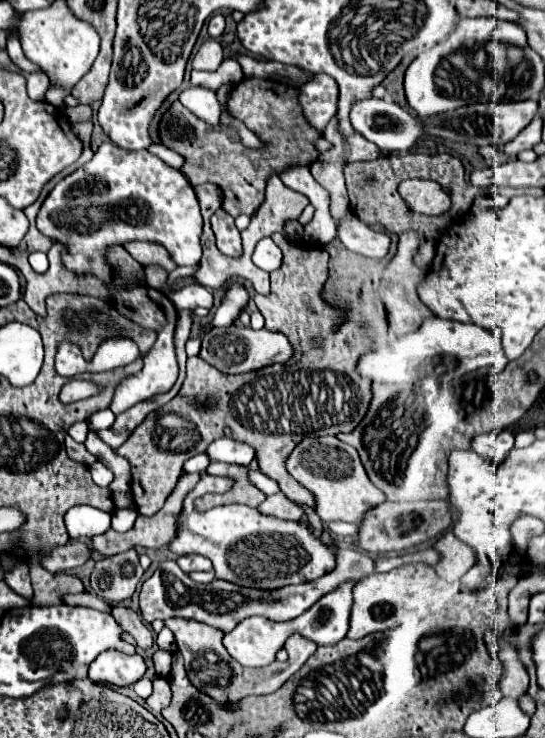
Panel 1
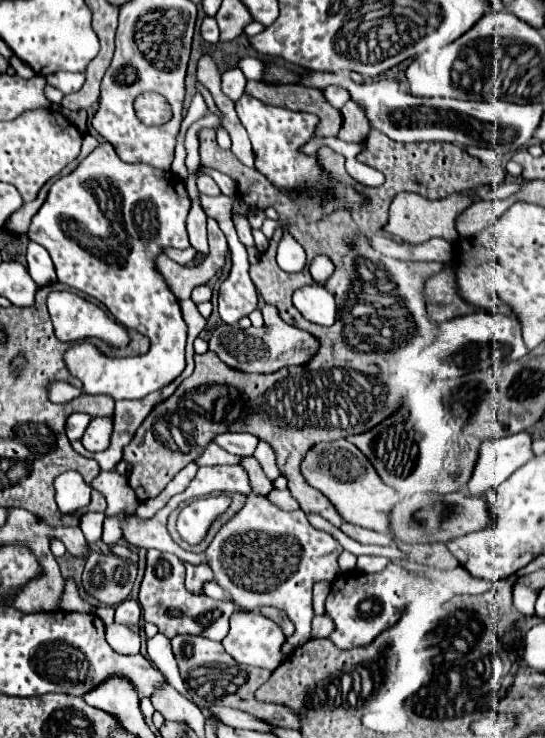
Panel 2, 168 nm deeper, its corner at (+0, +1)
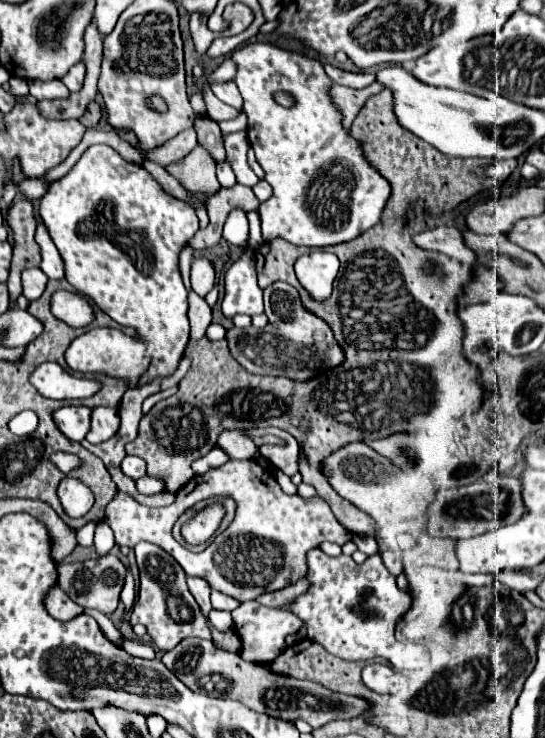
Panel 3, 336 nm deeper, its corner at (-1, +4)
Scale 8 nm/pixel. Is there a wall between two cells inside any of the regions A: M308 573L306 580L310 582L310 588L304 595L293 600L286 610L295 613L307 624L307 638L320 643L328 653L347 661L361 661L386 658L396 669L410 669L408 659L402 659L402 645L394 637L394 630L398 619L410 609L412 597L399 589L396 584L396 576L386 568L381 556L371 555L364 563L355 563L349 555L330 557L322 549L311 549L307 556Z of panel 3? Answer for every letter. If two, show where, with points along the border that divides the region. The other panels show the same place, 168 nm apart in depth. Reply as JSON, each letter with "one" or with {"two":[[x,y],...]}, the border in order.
{"A":"one"}

